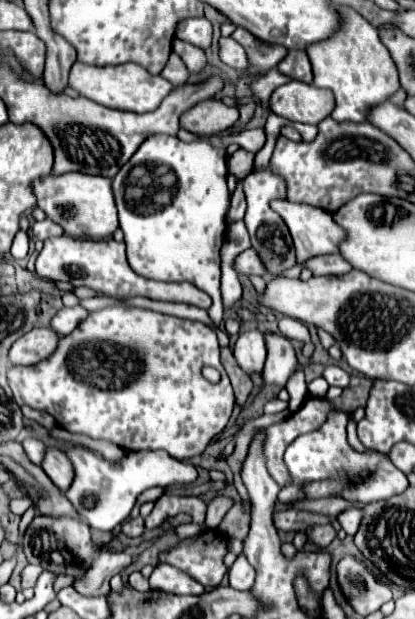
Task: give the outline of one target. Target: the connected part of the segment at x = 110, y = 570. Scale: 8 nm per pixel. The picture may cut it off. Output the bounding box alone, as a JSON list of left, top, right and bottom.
[73,552,131,596]

